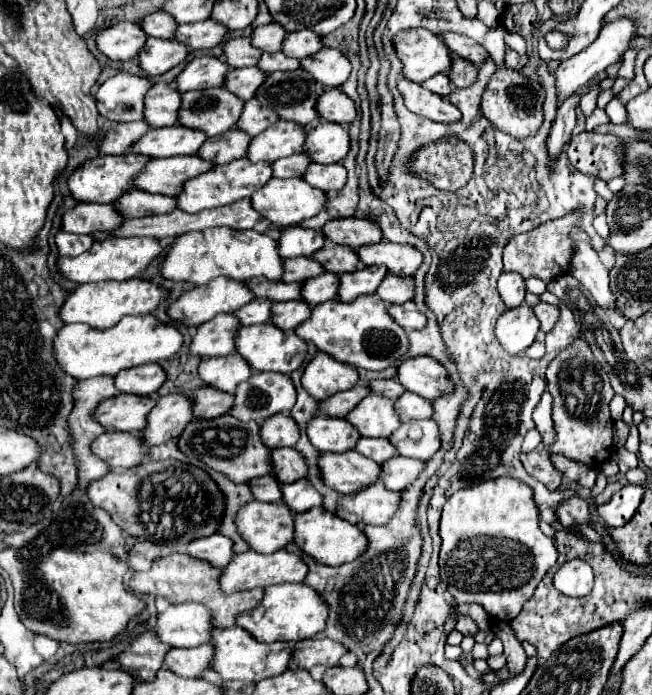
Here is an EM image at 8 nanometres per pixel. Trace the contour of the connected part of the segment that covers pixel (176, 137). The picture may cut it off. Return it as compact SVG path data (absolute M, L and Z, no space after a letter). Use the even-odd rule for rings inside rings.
M168 126L168 128L150 128L136 146L134 152L146 154L150 158L168 158L168 156L188 156L198 154L200 146L206 142L206 134L186 126Z

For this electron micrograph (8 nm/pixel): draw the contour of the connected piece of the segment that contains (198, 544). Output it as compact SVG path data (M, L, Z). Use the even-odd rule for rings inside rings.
M212 534L188 544L188 554L200 560L208 560L218 568L226 568L234 558L234 542L224 534Z

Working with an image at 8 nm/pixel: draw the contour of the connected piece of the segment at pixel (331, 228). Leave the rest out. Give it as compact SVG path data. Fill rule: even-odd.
M338 218L330 220L322 228L324 236L332 240L334 244L346 244L354 250L360 246L372 246L382 242L382 230L378 222L372 220L362 220L362 218Z

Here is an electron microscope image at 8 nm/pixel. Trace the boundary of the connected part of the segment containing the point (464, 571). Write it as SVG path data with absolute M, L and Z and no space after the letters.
M512 476L486 480L454 492L442 508L440 536L440 578L448 584L448 592L458 604L476 602L488 612L490 618L504 622L516 618L522 604L534 594L534 588L558 558L554 540L540 530L540 512L534 502L532 488Z

